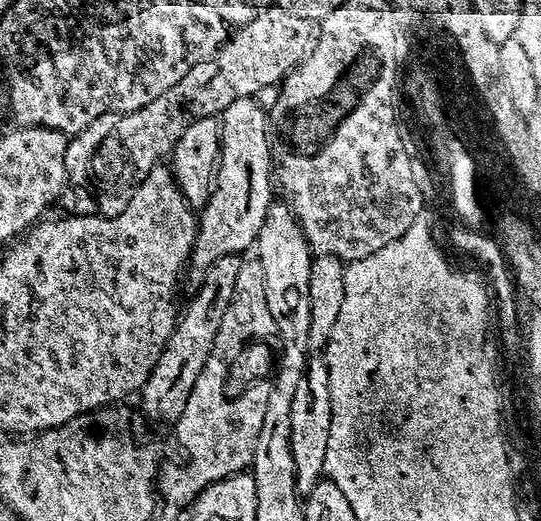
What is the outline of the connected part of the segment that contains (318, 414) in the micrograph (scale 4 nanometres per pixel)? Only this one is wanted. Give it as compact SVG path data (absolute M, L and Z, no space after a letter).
M314 354L306 361L304 374L292 397L290 446L292 463L296 469L296 486L299 495L305 496L323 479L324 454L328 454L328 434L332 430L332 398L328 394L328 366L321 355Z

